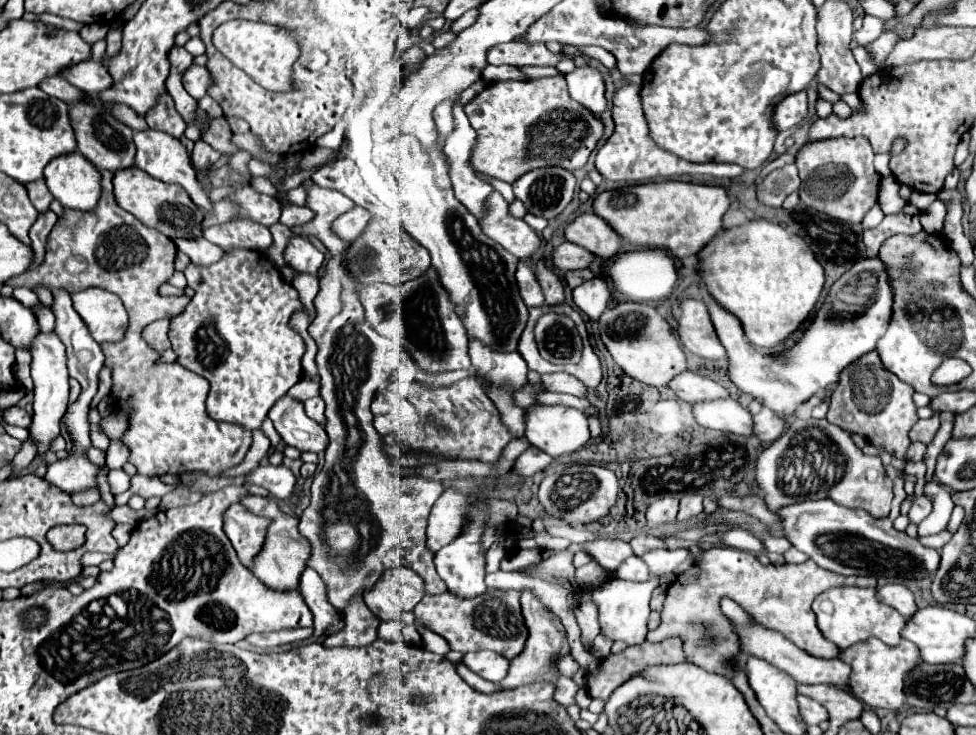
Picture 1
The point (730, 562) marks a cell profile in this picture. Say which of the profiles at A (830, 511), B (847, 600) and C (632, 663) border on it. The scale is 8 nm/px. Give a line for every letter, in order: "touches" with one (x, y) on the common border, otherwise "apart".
A: touches (838, 572)
B: touches (816, 616)
C: touches (670, 636)

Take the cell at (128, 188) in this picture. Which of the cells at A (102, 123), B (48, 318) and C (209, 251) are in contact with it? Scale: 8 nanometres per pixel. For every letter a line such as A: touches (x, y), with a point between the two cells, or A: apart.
A: touches (123, 168)
B: apart
C: touches (189, 238)

